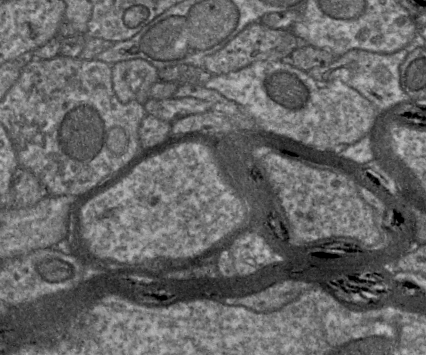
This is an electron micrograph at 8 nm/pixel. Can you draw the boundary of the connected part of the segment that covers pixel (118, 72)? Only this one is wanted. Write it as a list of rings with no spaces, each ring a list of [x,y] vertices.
[[[131,59],[114,63],[111,65],[111,71],[113,90],[122,103],[135,100],[144,104],[149,99],[151,86],[159,80],[158,70],[143,59]]]

